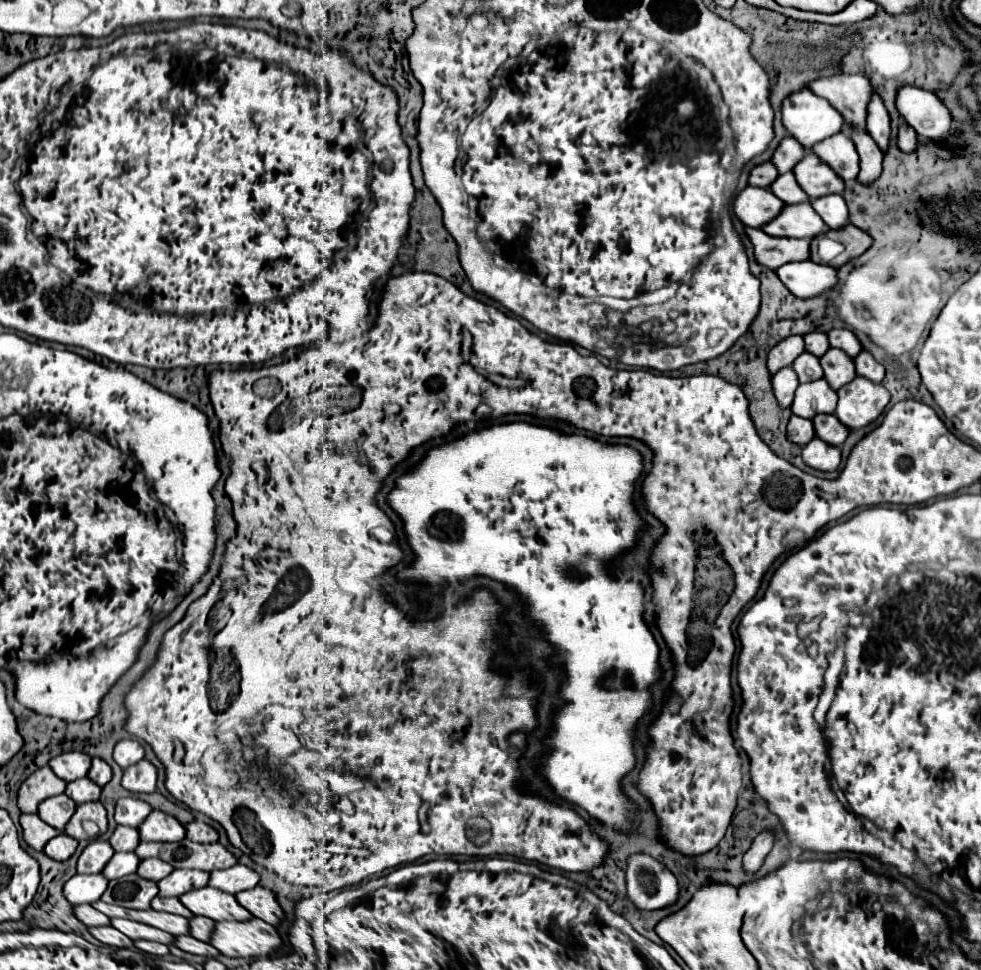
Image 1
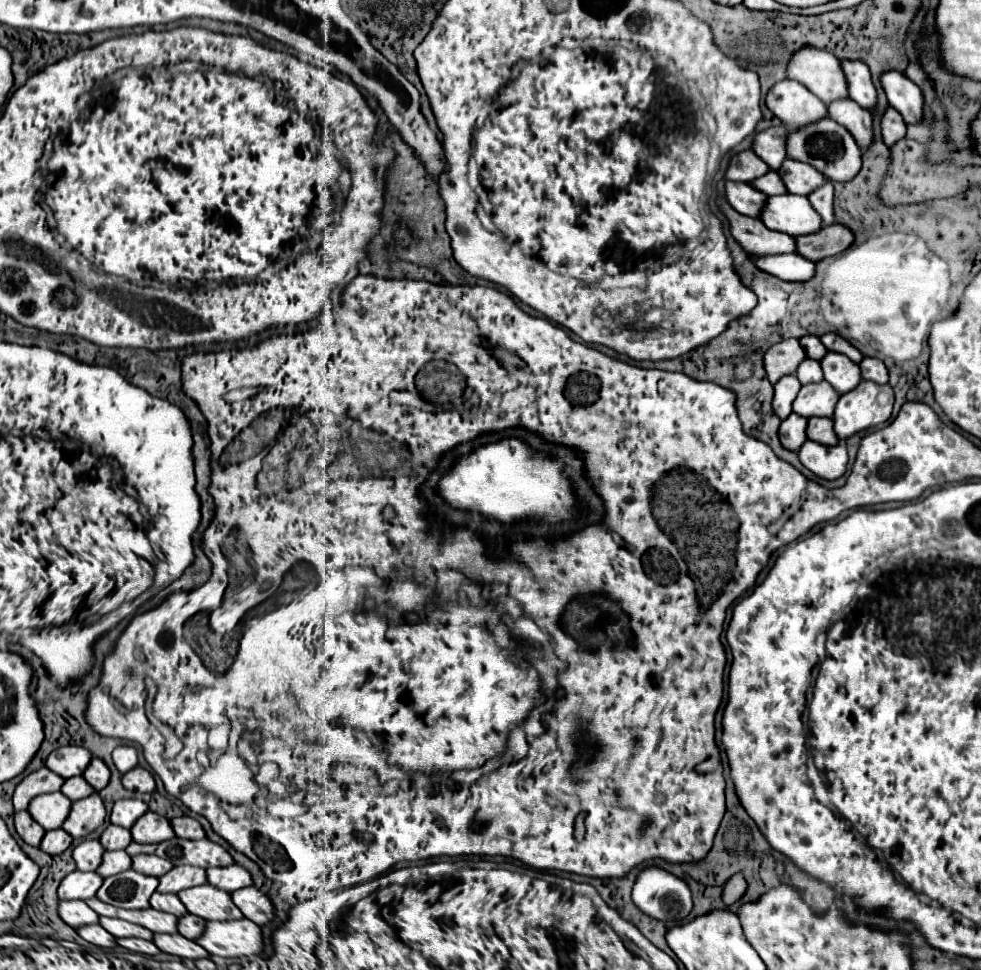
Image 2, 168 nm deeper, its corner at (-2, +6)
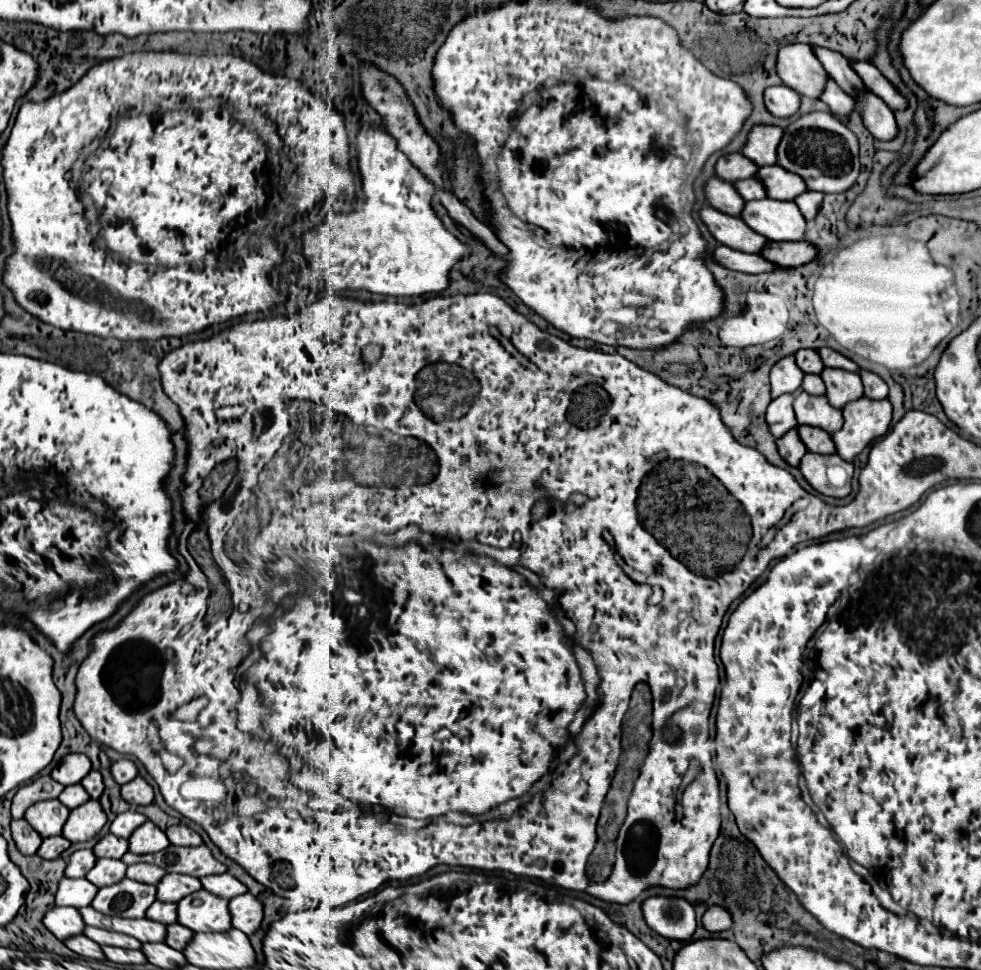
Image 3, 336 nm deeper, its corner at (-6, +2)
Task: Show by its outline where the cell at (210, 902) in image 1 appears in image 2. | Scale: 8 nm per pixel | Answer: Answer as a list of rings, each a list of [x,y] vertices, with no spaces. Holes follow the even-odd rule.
[[[202,884],[194,888],[186,888],[178,894],[182,904],[188,912],[204,918],[204,920],[240,920],[244,914],[236,910],[228,892],[212,886]]]

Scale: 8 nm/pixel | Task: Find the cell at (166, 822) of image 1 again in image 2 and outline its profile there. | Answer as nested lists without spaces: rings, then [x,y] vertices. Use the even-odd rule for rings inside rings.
[[[156,812],[144,814],[144,818],[140,818],[140,822],[136,822],[136,826],[130,828],[130,832],[132,840],[140,844],[158,844],[176,836],[174,828],[170,826],[170,820]]]

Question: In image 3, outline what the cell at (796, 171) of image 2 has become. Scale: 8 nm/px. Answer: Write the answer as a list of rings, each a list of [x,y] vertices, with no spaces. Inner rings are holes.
[[[762,166],[756,172],[756,180],[762,182],[766,196],[772,200],[792,200],[806,192],[804,180],[780,170],[780,166]]]

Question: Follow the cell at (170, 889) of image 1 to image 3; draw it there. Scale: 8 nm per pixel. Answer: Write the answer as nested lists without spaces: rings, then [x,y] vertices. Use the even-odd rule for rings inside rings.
[[[166,874],[160,882],[158,882],[158,892],[156,898],[160,902],[180,902],[184,896],[198,892],[202,888],[198,878],[192,876],[184,876],[184,874]]]

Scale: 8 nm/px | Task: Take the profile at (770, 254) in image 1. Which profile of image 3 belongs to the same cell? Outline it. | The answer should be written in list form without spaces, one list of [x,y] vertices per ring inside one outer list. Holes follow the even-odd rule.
[[[702,206],[698,212],[702,224],[708,228],[708,232],[724,246],[740,252],[760,252],[760,246],[764,246],[766,238],[760,238],[754,230],[748,230],[740,218],[720,214],[712,206]]]

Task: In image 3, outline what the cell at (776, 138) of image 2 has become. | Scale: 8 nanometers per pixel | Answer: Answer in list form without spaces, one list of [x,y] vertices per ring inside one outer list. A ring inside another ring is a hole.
[[[756,124],[748,132],[748,140],[742,146],[742,154],[756,166],[768,166],[776,162],[776,146],[780,144],[782,128]]]

